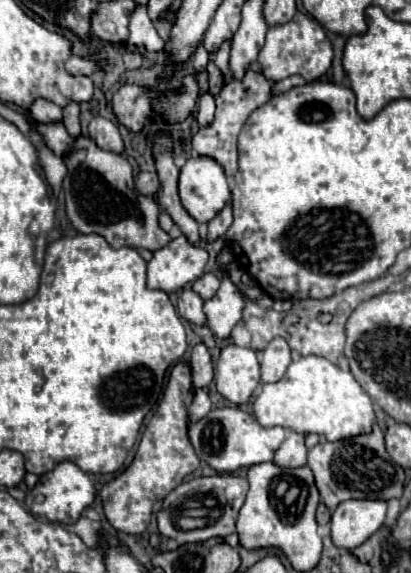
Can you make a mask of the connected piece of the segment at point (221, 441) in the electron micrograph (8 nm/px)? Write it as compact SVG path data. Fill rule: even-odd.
M223 407L223 409L211 409L201 421L191 425L189 439L201 461L205 461L217 473L231 473L239 467L251 467L257 463L271 461L273 453L285 439L285 429L283 427L265 429L247 411L239 407Z

